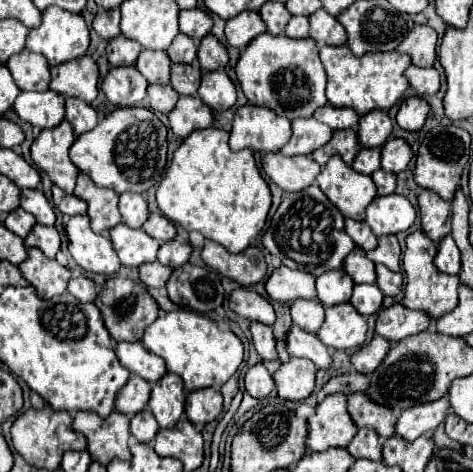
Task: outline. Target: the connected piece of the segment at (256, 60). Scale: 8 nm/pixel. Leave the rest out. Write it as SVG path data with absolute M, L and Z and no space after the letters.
M264 32L258 38L254 38L240 54L240 60L236 64L236 76L250 104L266 106L288 120L300 116L310 118L316 108L328 102L324 96L326 70L318 56L316 42L312 38L294 40L286 34L272 36Z

